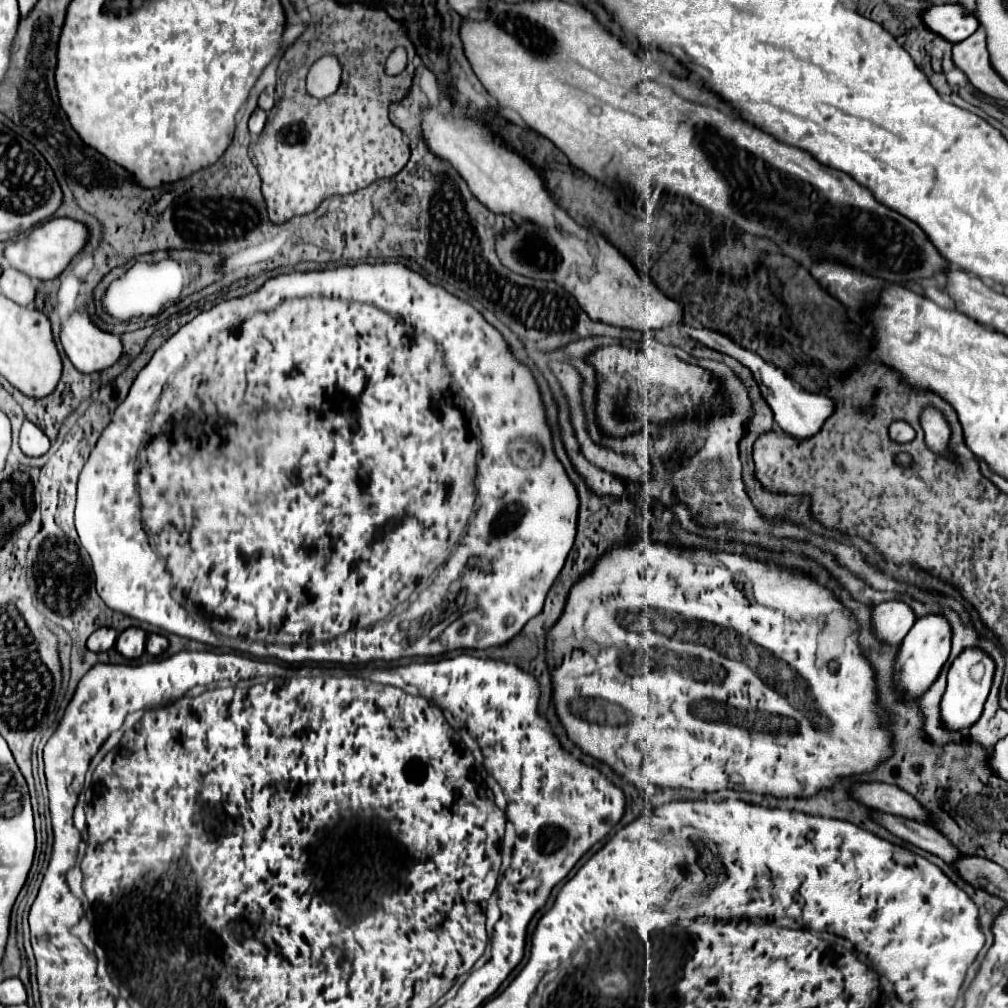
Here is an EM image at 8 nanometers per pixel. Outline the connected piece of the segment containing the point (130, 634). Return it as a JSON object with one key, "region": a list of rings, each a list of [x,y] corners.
{"region":[[[129,627],[127,631],[123,631],[117,637],[117,651],[127,657],[127,659],[139,659],[145,653],[145,641],[147,641],[147,633],[139,627]]]}

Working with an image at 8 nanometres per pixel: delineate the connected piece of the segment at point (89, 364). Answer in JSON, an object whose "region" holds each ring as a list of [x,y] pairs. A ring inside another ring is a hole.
{"region":[[[77,307],[63,323],[61,323],[61,333],[59,333],[61,345],[65,355],[69,357],[69,361],[81,371],[81,373],[95,373],[101,369],[111,367],[119,357],[121,357],[121,341],[117,335],[111,335],[103,329],[99,329],[89,313],[87,307]]]}

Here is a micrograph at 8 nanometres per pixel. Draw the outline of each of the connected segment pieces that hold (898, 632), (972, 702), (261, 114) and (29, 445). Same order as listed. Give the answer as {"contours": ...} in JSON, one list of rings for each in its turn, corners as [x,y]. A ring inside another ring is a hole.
{"contours":[[[[887,601],[871,611],[871,631],[879,643],[899,645],[915,623],[913,611],[899,601]]],[[[965,649],[951,665],[949,673],[947,673],[947,687],[939,705],[939,717],[941,717],[941,725],[945,731],[961,731],[971,727],[983,711],[983,701],[987,699],[987,693],[991,689],[991,677],[993,677],[995,665],[993,661],[981,651],[981,649]],[[973,665],[985,665],[985,675],[975,679],[971,675],[971,667]]],[[[255,109],[255,113],[249,119],[249,131],[253,137],[259,137],[259,133],[265,127],[265,121],[267,121],[267,113],[263,109]]],[[[25,421],[19,431],[19,447],[25,455],[39,457],[49,449],[49,439],[37,425],[33,425],[31,421]]]]}

